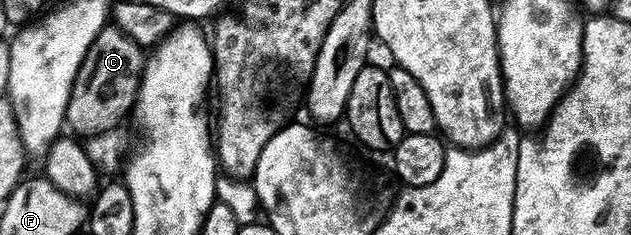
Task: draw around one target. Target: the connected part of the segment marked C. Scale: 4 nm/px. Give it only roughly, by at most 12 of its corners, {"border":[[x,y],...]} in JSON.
{"border":[[114,26],[89,46],[66,127],[105,134],[132,115],[144,48]]}

